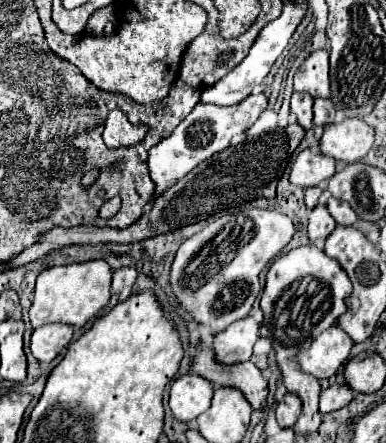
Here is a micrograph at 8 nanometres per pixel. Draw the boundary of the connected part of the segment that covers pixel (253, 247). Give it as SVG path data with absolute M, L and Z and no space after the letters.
M244 209L244 211L228 211L226 215L214 219L208 223L200 233L186 239L172 263L170 269L170 287L178 301L178 305L192 315L192 319L198 325L206 325L212 329L212 335L226 329L230 323L246 317L252 309L254 299L260 293L260 271L268 265L270 259L274 259L292 239L294 235L294 223L288 215L282 215L278 211L270 209Z

